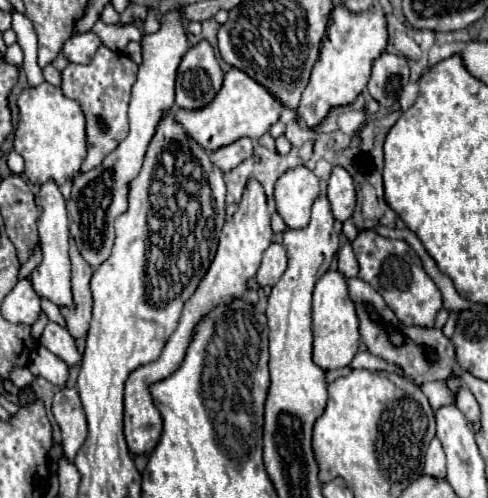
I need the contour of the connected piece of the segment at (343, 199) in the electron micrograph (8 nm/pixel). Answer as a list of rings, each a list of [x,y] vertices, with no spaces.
[[[341,166],[333,168],[331,178],[327,180],[327,198],[331,204],[331,212],[337,220],[345,222],[347,218],[351,218],[357,198],[355,198],[353,178],[345,168]]]

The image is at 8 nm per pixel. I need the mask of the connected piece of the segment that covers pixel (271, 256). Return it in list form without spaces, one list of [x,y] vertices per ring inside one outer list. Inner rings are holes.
[[[271,244],[265,252],[263,252],[263,260],[261,266],[255,274],[255,280],[259,282],[259,286],[275,286],[279,282],[279,278],[283,276],[287,268],[287,256],[281,244]]]

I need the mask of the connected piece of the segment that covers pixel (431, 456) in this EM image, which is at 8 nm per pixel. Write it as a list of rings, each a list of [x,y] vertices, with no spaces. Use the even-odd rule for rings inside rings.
[[[437,438],[431,440],[425,454],[425,474],[433,478],[445,478],[445,452]]]

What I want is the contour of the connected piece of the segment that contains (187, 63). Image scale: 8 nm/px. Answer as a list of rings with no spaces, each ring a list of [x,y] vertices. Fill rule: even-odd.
[[[207,40],[191,46],[179,68],[175,80],[175,104],[179,108],[201,108],[209,104],[219,92],[223,72],[215,60],[213,48]]]

